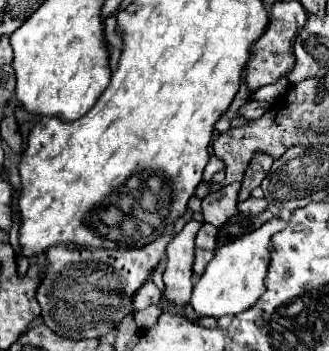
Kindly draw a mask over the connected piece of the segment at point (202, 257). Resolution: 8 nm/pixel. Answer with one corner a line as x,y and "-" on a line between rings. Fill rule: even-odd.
197,249
195,251
197,253
197,257
195,257
195,265
193,265
193,273
199,277
199,275
203,275
203,271
205,271
205,267
209,265
209,259
213,259
213,251
205,251
205,249

